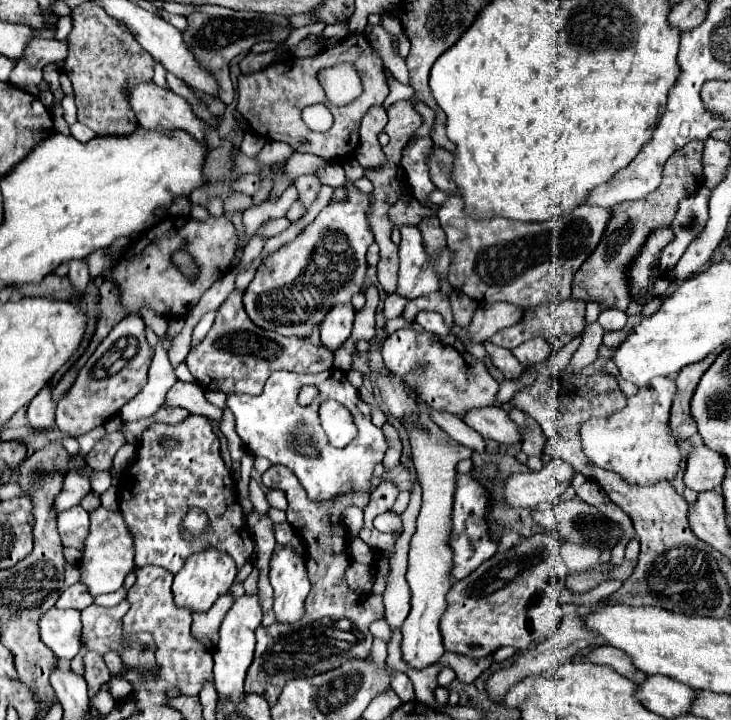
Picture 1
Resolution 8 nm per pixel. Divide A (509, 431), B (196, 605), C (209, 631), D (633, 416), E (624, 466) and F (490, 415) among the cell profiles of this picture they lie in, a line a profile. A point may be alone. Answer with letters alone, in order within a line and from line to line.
A F
B
C
D E

